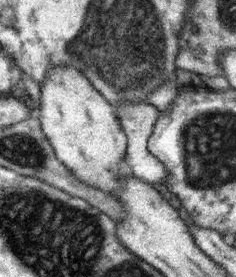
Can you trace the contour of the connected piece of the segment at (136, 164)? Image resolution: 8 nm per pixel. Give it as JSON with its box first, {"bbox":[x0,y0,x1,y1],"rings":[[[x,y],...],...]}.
{"bbox":[115,102,167,184],"rings":[[[126,102],[118,104],[115,110],[127,135],[125,163],[130,173],[149,184],[164,183],[167,169],[147,148],[159,110],[148,102]]]}

